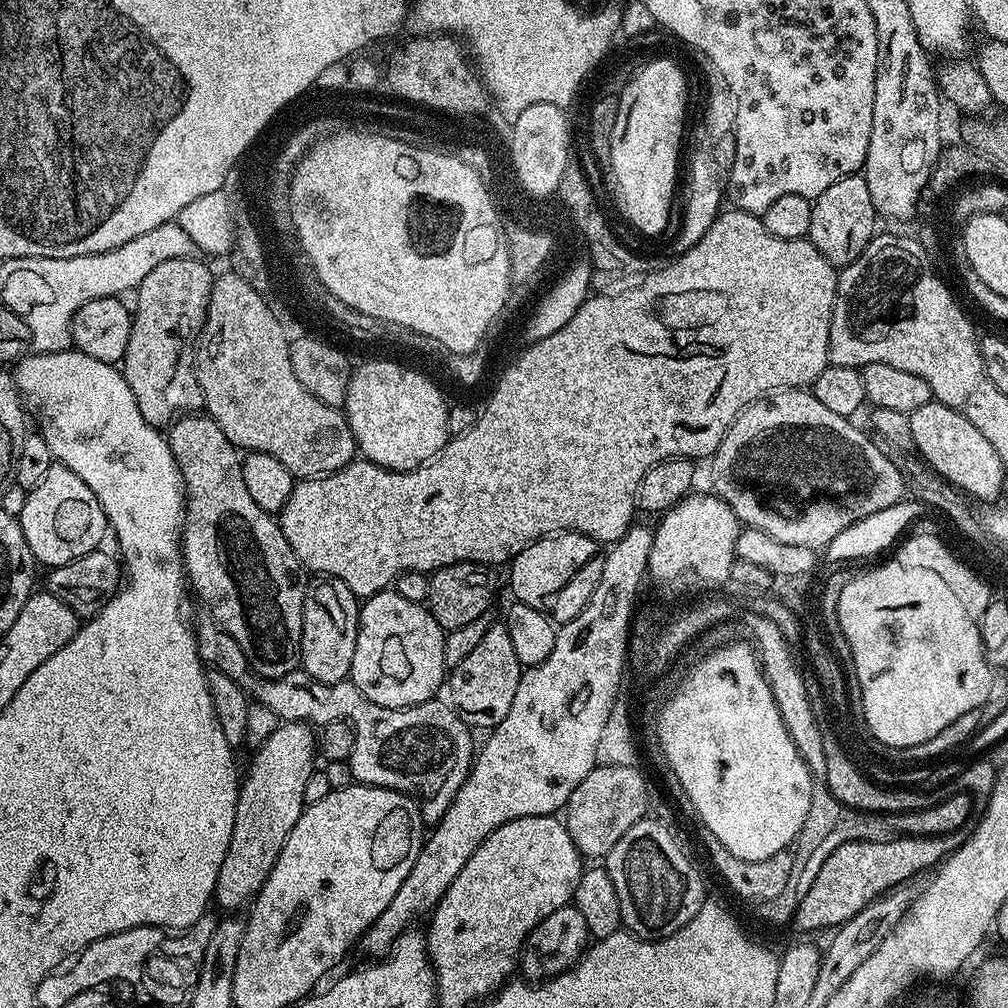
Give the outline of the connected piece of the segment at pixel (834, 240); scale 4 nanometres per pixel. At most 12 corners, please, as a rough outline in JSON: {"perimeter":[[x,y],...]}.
{"perimeter":[[863,175],[812,201],[807,239],[847,266],[877,235]]}

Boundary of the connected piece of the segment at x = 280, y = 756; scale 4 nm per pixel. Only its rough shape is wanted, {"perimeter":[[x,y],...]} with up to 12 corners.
{"perimeter":[[284,722],[251,753],[215,907],[260,895],[318,764]]}

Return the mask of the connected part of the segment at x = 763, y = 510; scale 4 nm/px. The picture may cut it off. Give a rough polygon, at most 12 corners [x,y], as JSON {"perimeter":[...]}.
{"perimeter":[[811,390],[741,412],[711,457],[741,525],[823,549],[906,496]]}

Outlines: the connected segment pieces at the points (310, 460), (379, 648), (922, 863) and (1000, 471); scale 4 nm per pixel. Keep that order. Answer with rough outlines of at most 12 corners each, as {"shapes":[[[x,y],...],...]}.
{"shapes":[[[212,281],[196,345],[236,449],[316,478],[358,456],[290,366],[265,293]],[[395,590],[360,606],[352,685],[412,708],[446,684],[445,629]],[[844,840],[792,917],[836,928],[871,901],[937,867],[968,840]],[[958,410],[908,417],[918,456],[953,488],[996,500],[998,450]]]}

